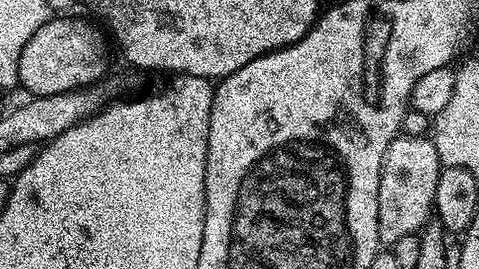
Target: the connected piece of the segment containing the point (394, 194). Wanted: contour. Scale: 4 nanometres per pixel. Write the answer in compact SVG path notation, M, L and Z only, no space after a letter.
M400 134L392 141L381 165L381 185L377 189L377 233L380 244L390 245L401 241L401 237L419 235L432 218L437 193L437 177L441 170L437 149L430 138L409 137Z

